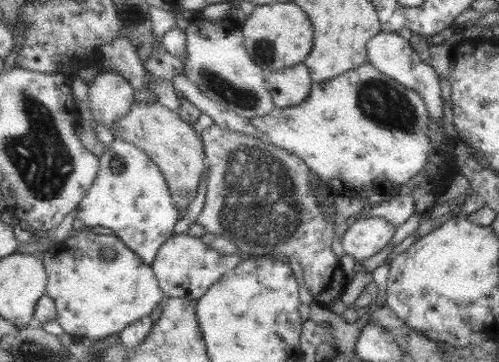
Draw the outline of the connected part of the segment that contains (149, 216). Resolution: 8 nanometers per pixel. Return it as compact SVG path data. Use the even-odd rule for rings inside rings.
M117 138L110 149L100 156L98 180L89 195L81 202L79 218L90 228L103 226L113 229L132 250L137 251L150 266L153 266L162 246L175 235L174 230L183 215L184 213L177 207L161 166L158 166L141 146Z

